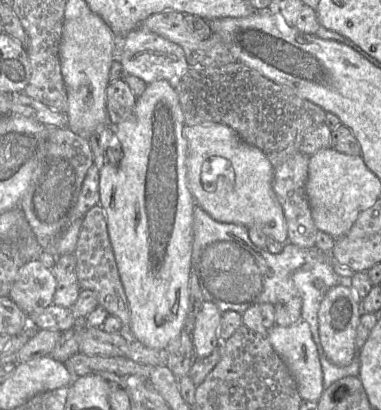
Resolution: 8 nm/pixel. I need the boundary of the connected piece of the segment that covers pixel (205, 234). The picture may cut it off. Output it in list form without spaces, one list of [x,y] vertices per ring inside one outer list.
[[[201,207],[193,211],[193,241],[191,272],[197,276],[204,301],[214,303],[224,313],[235,311],[243,314],[249,307],[270,303],[276,305],[292,298],[302,300],[301,320],[308,323],[322,366],[323,388],[349,376],[358,377],[358,354],[347,366],[332,364],[324,354],[318,331],[318,310],[326,292],[337,285],[349,286],[349,278],[338,275],[333,268],[333,257],[316,247],[301,249],[290,242],[283,250],[272,254],[256,247],[249,238],[248,228],[234,223],[221,223],[210,217]]]

